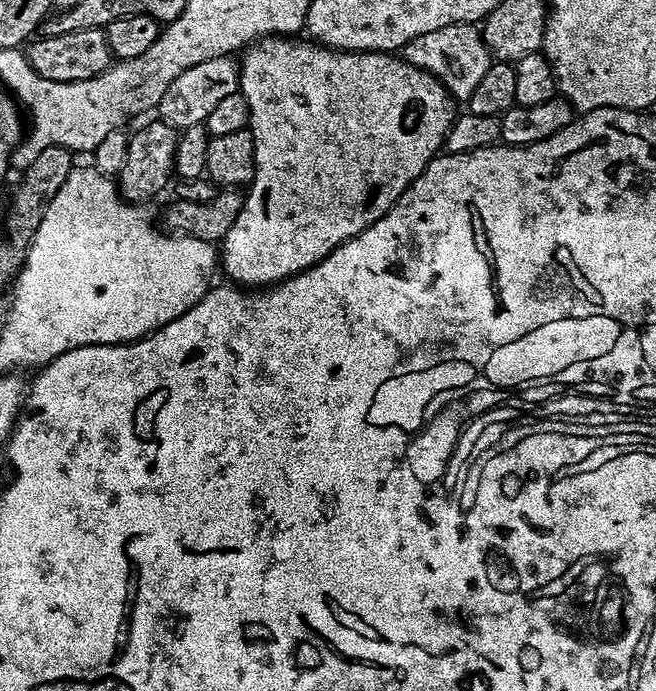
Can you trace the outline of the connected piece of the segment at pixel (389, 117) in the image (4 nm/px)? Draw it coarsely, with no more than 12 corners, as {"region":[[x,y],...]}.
{"region":[[243,49],[256,290],[362,234],[458,115],[387,52]]}

